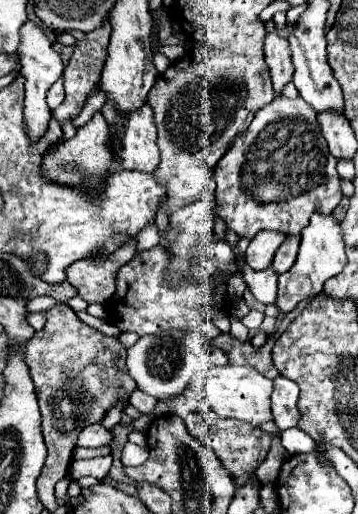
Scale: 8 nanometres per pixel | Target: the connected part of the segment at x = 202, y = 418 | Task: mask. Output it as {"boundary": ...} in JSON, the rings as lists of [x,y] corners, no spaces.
{"boundary":[[[188,390],[182,394],[182,398],[172,398],[166,402],[168,402],[170,410],[186,422],[188,432],[196,440],[206,444],[222,460],[224,468],[232,474],[236,486],[242,486],[244,482],[248,482],[248,478],[256,472],[258,464],[266,458],[268,448],[270,448],[270,436],[264,430],[260,430],[258,426],[252,426],[252,424],[236,420],[236,418],[222,418],[222,416],[214,414],[214,410],[210,410],[210,406],[206,406],[206,400],[202,396],[190,394]]]}

